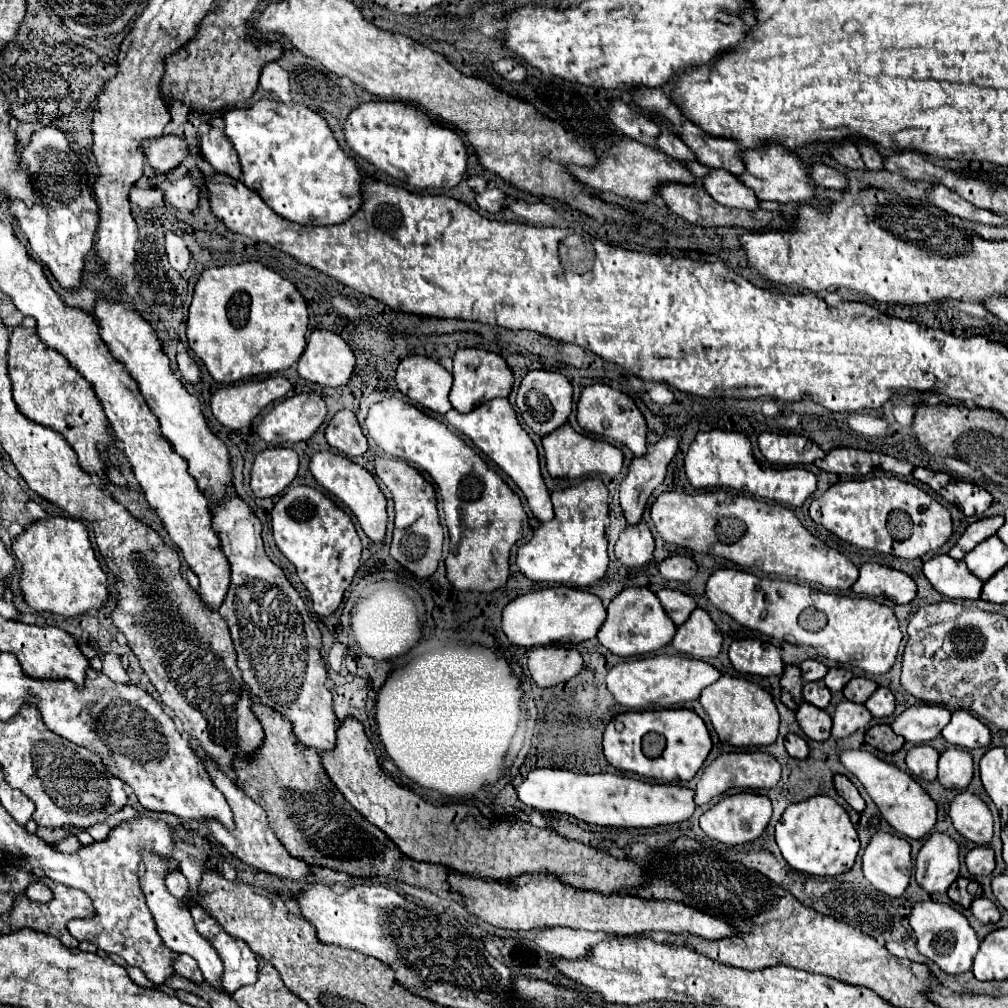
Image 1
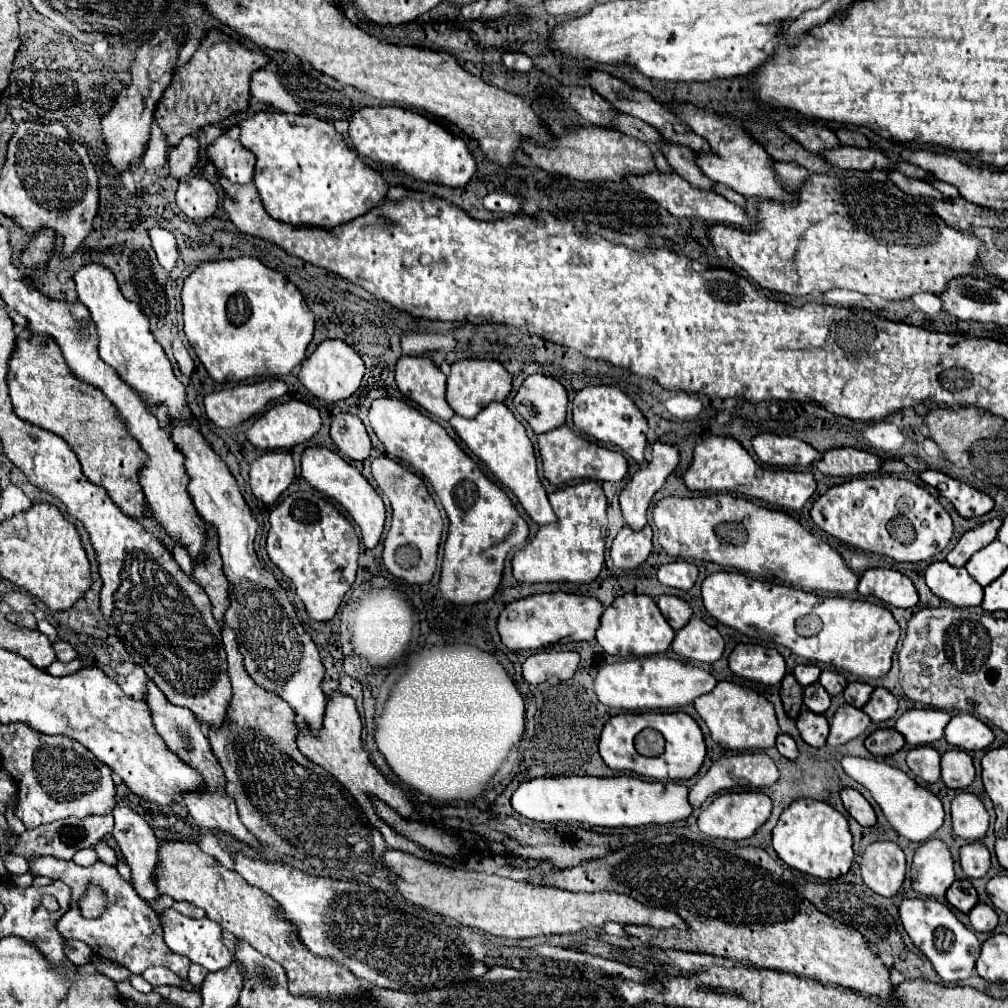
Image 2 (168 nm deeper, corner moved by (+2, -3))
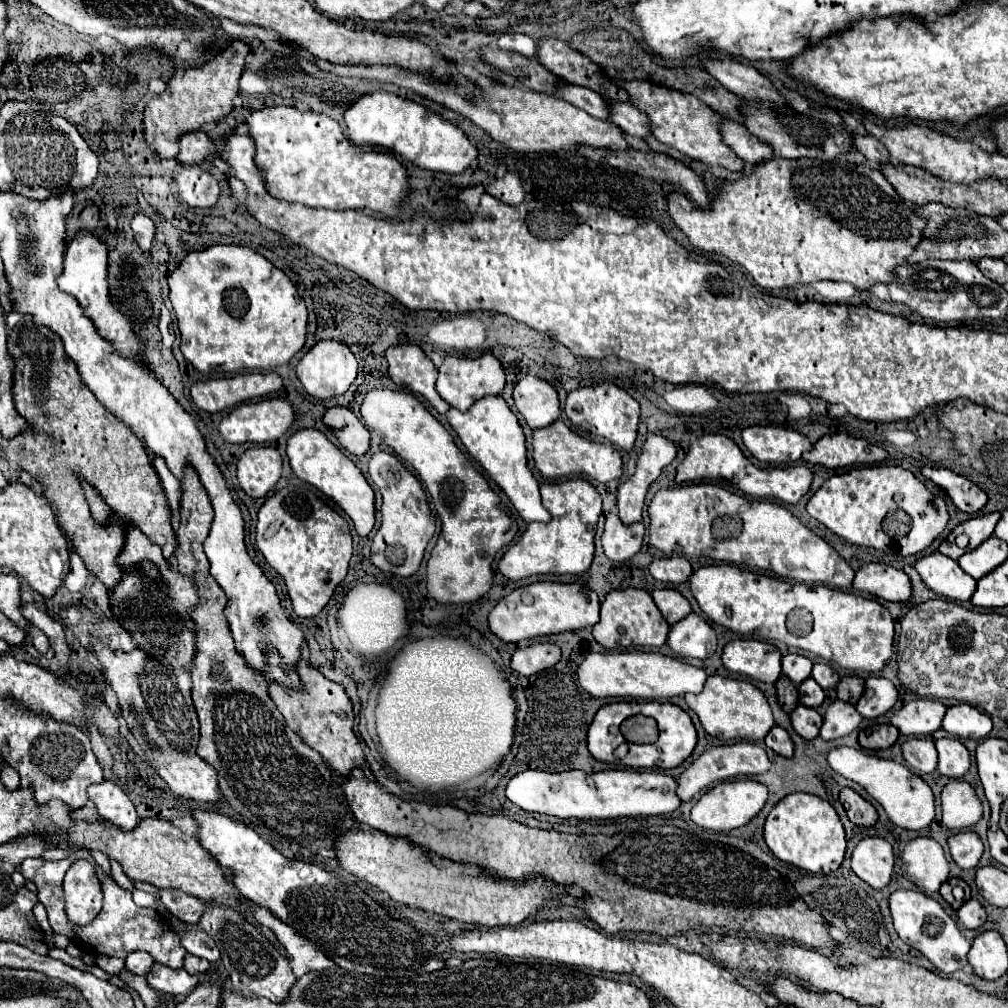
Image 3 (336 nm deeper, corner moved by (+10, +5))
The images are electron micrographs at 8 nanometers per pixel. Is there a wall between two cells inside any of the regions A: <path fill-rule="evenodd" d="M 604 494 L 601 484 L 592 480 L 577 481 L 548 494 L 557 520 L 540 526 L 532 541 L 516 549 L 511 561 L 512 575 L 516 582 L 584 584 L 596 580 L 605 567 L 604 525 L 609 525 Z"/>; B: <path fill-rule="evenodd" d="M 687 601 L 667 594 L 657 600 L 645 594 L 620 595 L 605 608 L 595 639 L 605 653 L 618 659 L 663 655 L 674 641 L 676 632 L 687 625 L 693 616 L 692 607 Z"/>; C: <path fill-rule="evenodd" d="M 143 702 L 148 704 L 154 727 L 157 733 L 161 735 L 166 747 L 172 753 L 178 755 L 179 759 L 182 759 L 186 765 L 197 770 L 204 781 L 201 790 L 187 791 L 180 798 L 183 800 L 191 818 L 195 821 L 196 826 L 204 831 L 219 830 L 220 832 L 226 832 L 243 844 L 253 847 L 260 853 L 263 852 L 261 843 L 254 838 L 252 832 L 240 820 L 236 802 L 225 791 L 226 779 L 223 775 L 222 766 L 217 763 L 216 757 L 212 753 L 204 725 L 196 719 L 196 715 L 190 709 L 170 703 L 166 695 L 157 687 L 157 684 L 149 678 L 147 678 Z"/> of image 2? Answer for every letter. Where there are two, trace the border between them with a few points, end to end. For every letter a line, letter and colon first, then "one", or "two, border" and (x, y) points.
A: one
B: two, border (657, 600), (656, 603), (659, 611), (675, 632)
C: one

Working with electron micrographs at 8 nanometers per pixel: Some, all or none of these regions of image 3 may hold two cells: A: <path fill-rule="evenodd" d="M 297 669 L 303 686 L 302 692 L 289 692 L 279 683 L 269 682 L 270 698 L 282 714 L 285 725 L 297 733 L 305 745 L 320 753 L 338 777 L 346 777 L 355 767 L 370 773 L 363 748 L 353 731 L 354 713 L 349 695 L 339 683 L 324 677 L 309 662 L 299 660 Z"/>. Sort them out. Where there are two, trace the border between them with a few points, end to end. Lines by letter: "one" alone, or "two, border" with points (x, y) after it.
A: one

